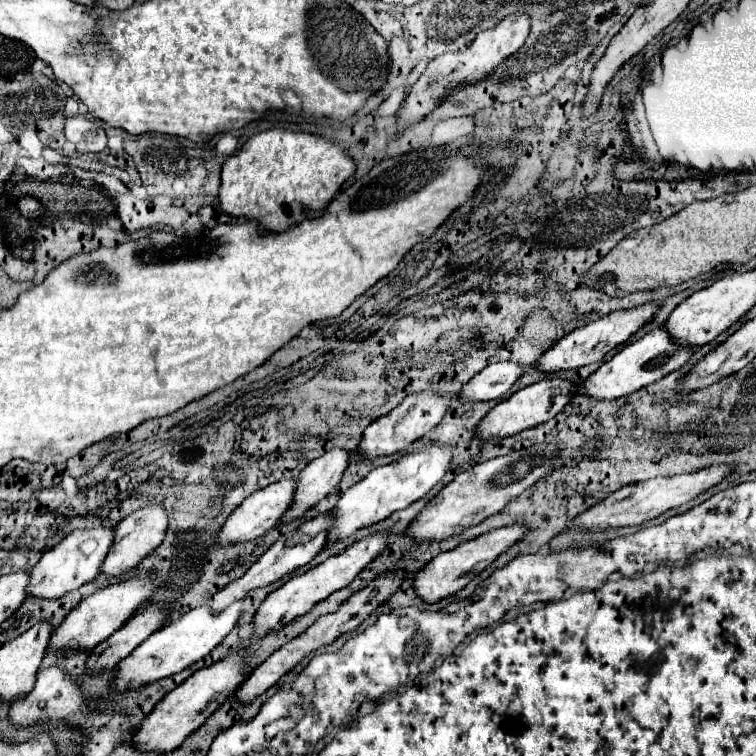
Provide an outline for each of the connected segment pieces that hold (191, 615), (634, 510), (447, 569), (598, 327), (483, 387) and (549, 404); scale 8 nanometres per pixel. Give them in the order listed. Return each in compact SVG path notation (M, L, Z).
M243 598L235 600L229 608L221 612L213 612L209 606L201 606L195 610L189 610L181 618L169 622L161 630L157 630L149 640L145 640L141 646L133 650L125 660L119 662L119 674L115 678L115 688L117 690L127 690L127 688L139 688L143 684L173 676L187 666L191 666L197 660L203 660L215 646L223 642L223 638L237 626L243 614Z
M713 464L709 468L697 470L697 472L687 472L681 476L657 476L653 480L643 480L637 484L629 484L617 492L613 492L611 496L607 496L605 500L597 502L595 506L591 506L587 512L583 512L581 516L577 516L569 528L589 528L589 530L603 530L603 528L617 528L617 526L635 526L635 524L643 524L651 518L657 518L659 514L671 510L671 508L679 508L689 500L695 500L699 494L707 492L709 488L717 486L719 482L723 482L731 472L735 472L733 466L727 464Z
M511 524L505 528L497 528L491 530L487 534L481 534L465 544L459 544L457 548L443 552L439 556L435 556L423 570L419 570L415 574L415 592L427 602L433 604L445 596L451 596L455 592L459 592L461 588L465 588L479 572L483 572L491 562L495 562L507 548L511 548L515 542L519 542L525 534L529 532L529 528L525 524Z
M647 302L629 310L617 310L607 316L601 316L599 320L589 322L587 326L581 326L571 334L563 336L553 348L549 348L549 352L545 352L545 356L539 358L537 368L541 368L543 372L559 372L559 370L571 370L571 368L581 368L585 364L593 364L601 360L607 352L611 352L615 346L625 344L637 330L649 324L657 314L657 310L659 310L659 302Z
M513 360L489 364L473 380L469 380L469 384L463 386L459 396L465 400L497 400L511 390L523 372L525 368Z
M543 378L537 384L531 384L523 390L517 390L509 400L499 402L477 426L477 432L481 438L505 438L513 436L525 428L533 428L537 424L547 422L555 414L559 414L567 406L567 398L571 400L575 396L577 384L573 380L563 380L563 378Z

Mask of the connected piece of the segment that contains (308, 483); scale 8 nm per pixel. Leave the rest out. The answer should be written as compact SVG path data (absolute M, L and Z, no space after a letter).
M339 446L327 450L323 456L309 462L299 474L293 506L289 508L285 518L281 518L281 522L301 518L307 508L315 506L321 498L325 498L339 484L347 466L349 466L349 450Z

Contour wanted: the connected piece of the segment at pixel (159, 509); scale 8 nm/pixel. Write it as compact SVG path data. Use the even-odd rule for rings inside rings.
M149 504L149 506L129 514L127 518L123 518L117 524L115 540L113 540L113 546L101 566L101 574L119 576L125 570L131 570L133 566L137 566L149 552L153 552L163 542L163 538L167 534L167 524L169 524L169 514L163 504Z

